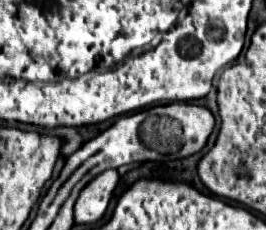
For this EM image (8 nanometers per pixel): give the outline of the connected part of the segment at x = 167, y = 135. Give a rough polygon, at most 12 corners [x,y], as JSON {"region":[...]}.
{"region":[[172,102],[121,116],[107,144],[59,189],[62,206],[97,164],[187,158],[215,128],[205,106]]}

